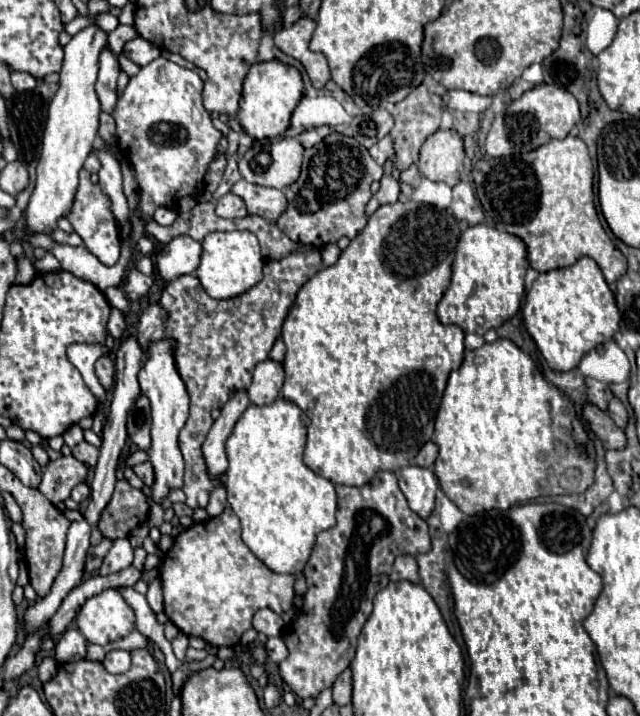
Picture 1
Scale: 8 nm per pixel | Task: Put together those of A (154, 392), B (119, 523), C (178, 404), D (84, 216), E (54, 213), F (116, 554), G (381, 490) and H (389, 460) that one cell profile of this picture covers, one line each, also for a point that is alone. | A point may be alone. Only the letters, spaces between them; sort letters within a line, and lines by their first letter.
A C
B
D
E
F
G
H

